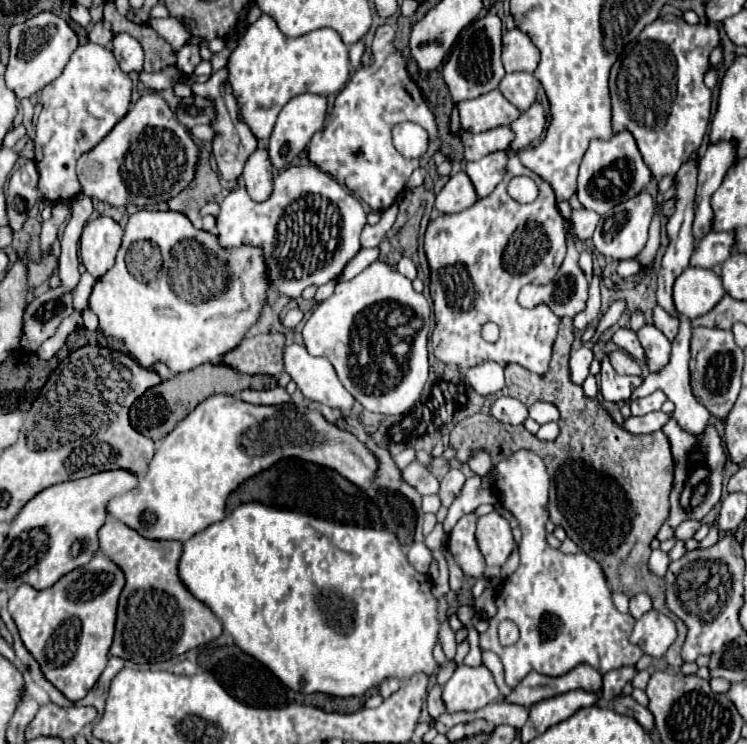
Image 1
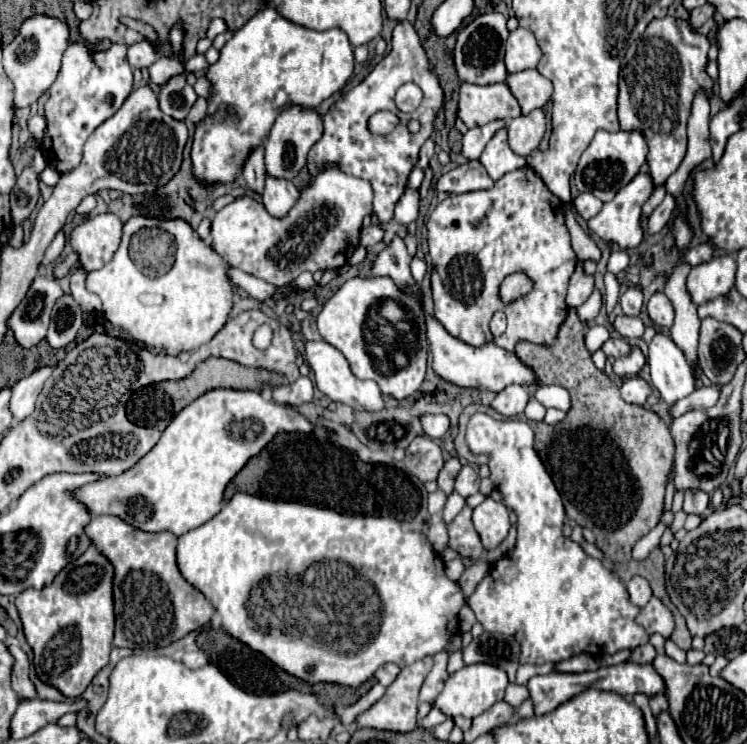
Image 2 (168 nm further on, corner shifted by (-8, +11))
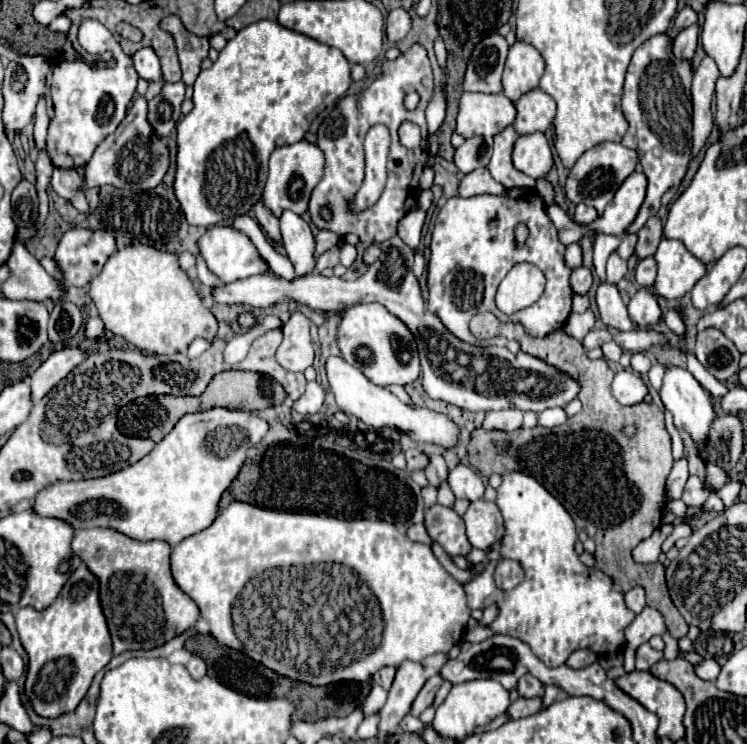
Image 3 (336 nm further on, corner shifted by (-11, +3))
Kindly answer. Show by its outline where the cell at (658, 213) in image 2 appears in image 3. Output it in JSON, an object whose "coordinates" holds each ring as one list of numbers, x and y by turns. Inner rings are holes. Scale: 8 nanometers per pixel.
{"coordinates":[[650,216,644,228,638,230,638,248,634,250,634,254,640,260,646,256,654,256,660,240,662,240,662,222,658,216]]}

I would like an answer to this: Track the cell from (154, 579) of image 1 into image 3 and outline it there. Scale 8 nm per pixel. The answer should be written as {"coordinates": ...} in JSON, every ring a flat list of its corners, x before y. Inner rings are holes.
{"coordinates":[[88,528,78,530,72,540,72,552,88,566,88,570,100,582,100,606,108,622,108,630,114,644,114,654,124,650,150,650,162,646,176,634,188,630,200,618,196,604,176,586,170,572,170,544,164,540,138,542,112,528]]}

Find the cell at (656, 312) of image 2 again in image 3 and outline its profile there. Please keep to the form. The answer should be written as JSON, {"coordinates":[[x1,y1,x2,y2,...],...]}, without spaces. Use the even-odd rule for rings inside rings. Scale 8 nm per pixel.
{"coordinates":[[640,288,634,296,630,296,628,314,632,322,640,328,650,328,662,318,662,310,658,306,656,296,652,296,652,292,646,288]]}

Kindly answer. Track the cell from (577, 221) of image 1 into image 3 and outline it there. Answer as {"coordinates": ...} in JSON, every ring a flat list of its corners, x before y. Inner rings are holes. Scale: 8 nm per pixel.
{"coordinates":[[578,204,576,206,576,212,574,212,574,222,576,224,582,224,582,226,590,226,594,220,596,220,596,210,586,206,586,204]]}

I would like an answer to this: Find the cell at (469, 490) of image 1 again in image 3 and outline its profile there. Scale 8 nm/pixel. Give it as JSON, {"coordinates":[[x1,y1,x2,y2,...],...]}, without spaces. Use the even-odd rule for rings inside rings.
{"coordinates":[[458,464,454,470,448,472,448,486,452,488,456,498,478,500,484,494,484,482,480,474,466,464]]}

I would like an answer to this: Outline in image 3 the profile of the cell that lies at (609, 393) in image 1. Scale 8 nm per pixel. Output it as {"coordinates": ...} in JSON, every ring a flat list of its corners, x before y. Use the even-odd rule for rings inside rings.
{"coordinates":[[642,352,632,354,632,370,634,370,634,372,646,376,648,370,650,370,650,366,652,366,652,362,650,362,650,358,648,358,646,354,642,354]]}

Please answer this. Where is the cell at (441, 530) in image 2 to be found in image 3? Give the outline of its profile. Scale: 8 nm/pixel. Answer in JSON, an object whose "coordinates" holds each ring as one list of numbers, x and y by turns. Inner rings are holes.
{"coordinates":[[414,524,406,530,406,536,414,542,422,542,422,544,430,544,430,536,426,534,426,528,422,524]]}

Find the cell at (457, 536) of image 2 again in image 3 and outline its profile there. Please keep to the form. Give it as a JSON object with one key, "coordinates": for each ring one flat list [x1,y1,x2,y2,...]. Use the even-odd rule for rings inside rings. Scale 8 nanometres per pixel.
{"coordinates":[[434,504,426,508,424,526,432,540,436,540,450,556,466,556,470,552,470,544,464,532,464,520,452,508]]}

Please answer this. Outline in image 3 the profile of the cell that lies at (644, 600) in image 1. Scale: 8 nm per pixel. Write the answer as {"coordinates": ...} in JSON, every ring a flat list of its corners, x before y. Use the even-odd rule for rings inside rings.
{"coordinates":[[632,588,630,592,624,594,624,600,626,600,626,606,628,606,634,614,642,612,644,606,646,606,646,602,644,602,644,590,642,590,642,588]]}

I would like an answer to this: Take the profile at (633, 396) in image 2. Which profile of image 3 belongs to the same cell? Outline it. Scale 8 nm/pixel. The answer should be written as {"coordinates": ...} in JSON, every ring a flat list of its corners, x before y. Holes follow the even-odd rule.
{"coordinates":[[620,370,612,380,612,394,624,406,634,406,644,400,648,394,646,384,632,370]]}

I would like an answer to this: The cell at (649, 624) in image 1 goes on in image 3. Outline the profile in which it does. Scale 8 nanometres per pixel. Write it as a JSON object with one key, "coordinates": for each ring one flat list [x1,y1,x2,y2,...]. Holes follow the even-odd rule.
{"coordinates":[[646,606,640,614,636,614,632,624,626,628,627,645,623,651,623,667,626,673,635,670,635,653,638,646,648,642,654,634,664,634,664,632,666,632,666,624,656,608]]}

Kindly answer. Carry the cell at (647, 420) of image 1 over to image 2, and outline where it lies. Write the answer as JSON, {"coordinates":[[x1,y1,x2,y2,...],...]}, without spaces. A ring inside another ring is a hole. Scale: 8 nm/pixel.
{"coordinates":[[705,386,695,390,693,394,689,394,687,398,677,400,675,404,669,406,669,416,677,418,689,410,703,410,703,408,711,408,719,398,719,388,717,386]]}

